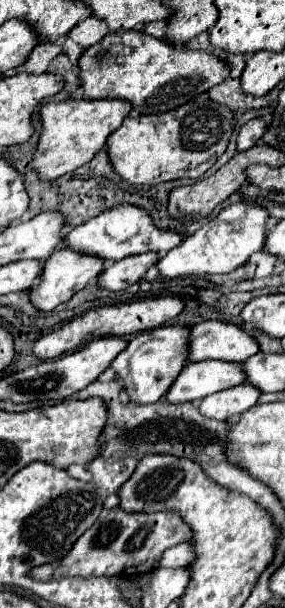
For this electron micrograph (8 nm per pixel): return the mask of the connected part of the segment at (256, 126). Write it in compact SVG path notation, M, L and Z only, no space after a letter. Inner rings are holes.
M262 119L248 121L240 129L240 135L238 135L238 151L246 151L246 149L254 147L262 139L262 135L266 133L266 129L268 129L268 123L264 123Z

